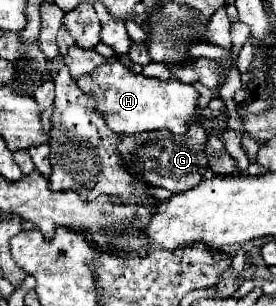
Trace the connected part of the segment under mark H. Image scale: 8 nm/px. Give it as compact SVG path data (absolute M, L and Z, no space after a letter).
M118 60L106 62L92 74L92 78L76 78L82 92L92 94L104 122L116 134L138 134L150 130L170 130L172 134L184 136L192 122L198 122L198 98L200 94L192 84L184 84L176 78L158 80L130 72Z

